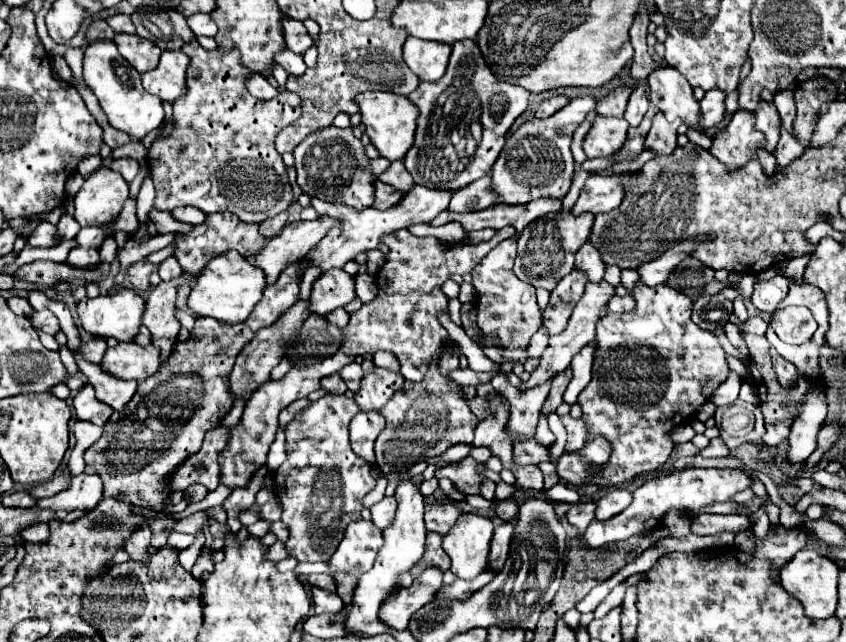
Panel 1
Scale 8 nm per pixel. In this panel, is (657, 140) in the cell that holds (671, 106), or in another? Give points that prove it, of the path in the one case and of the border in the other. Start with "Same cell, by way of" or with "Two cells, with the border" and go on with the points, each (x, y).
Two cells, with the border (659, 111), (663, 112), (663, 115), (666, 117), (666, 120), (668, 120), (668, 122), (675, 122), (677, 119), (682, 119), (683, 123)

